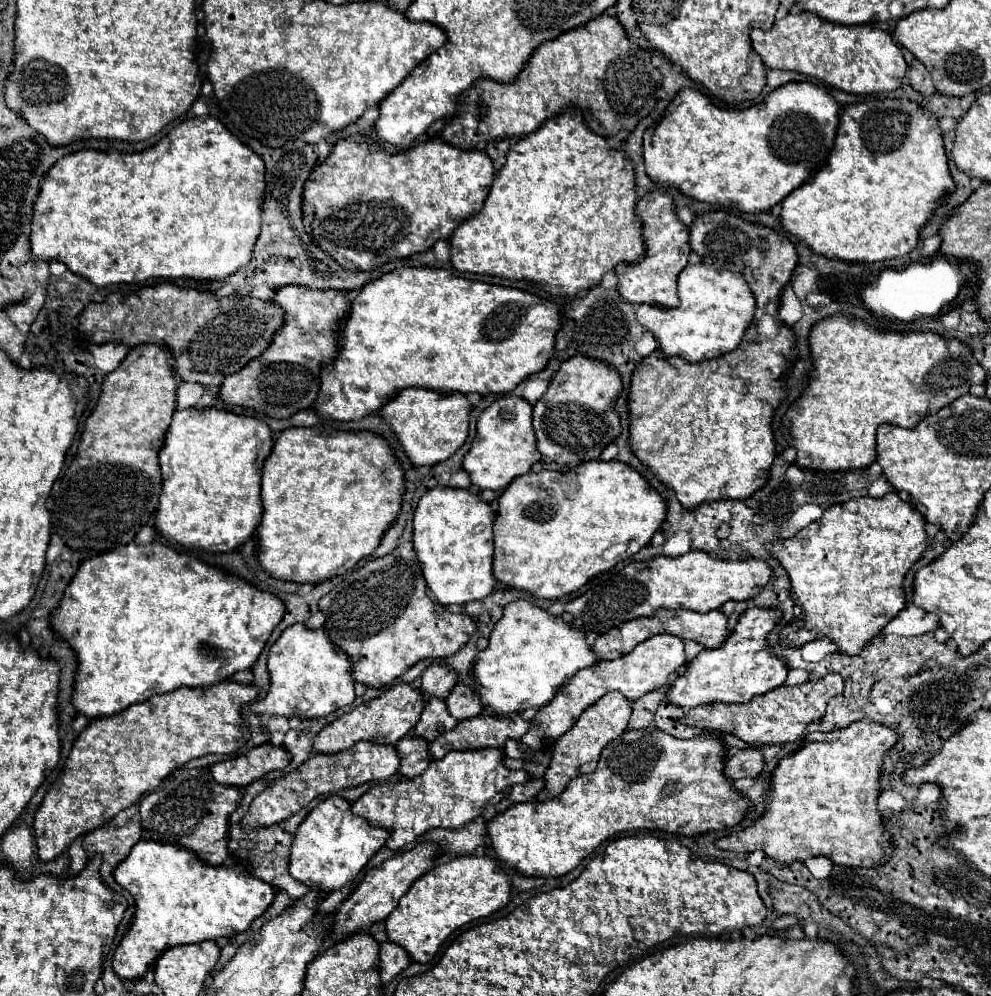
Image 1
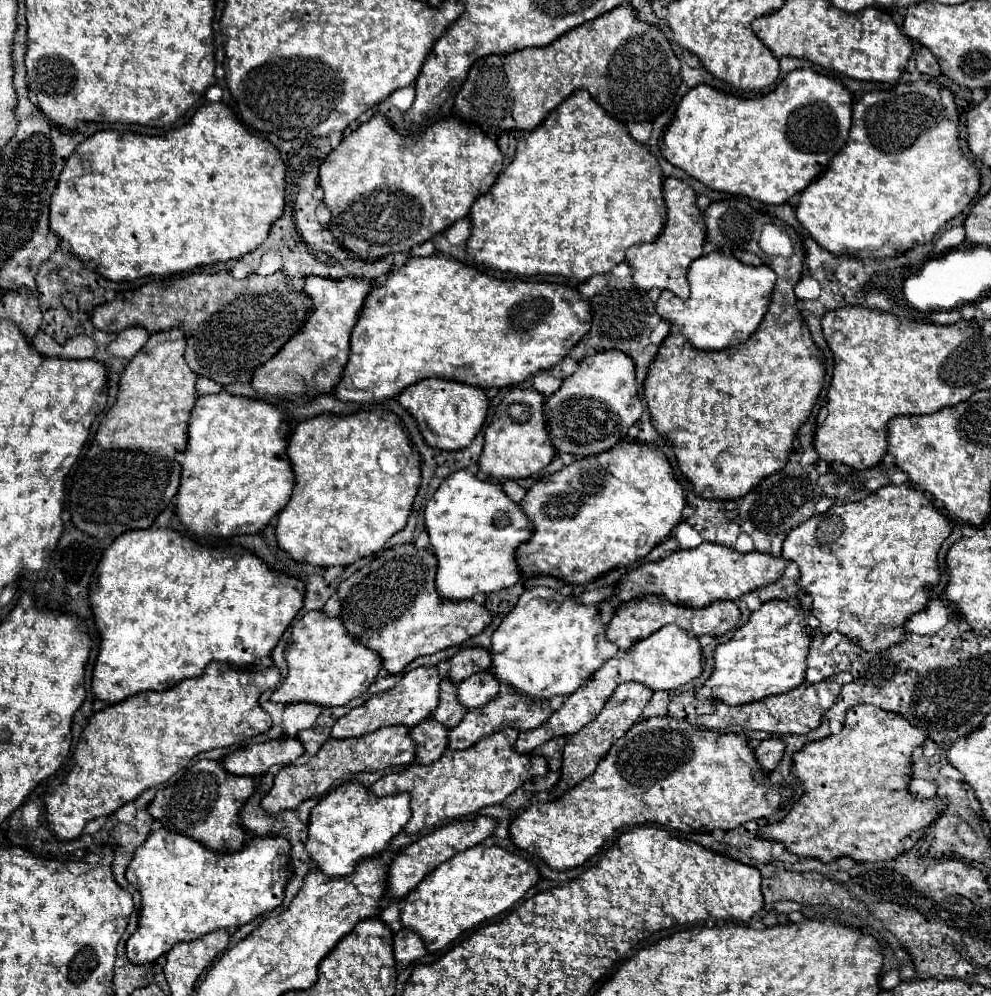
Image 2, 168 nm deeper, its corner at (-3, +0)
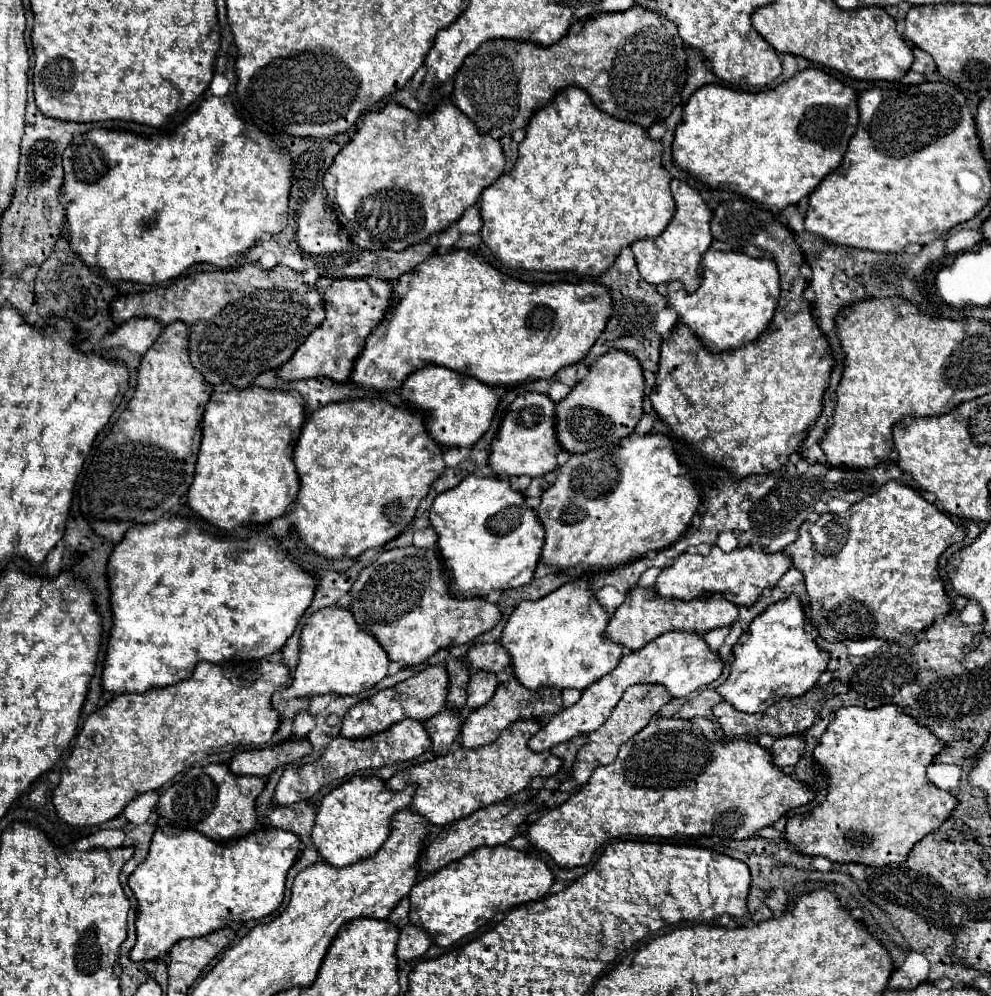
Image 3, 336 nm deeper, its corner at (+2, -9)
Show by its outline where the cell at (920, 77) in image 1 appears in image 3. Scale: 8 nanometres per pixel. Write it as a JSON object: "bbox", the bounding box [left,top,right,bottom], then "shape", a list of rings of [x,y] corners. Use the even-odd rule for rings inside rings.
{"bbox":[912,47,936,75],"shape":[[[914,47],[912,51],[914,51],[914,63],[912,63],[912,71],[922,73],[922,75],[932,75],[932,73],[936,73],[934,59],[932,59],[932,57],[930,57],[926,51],[922,51],[922,49],[918,49],[918,47]]]}

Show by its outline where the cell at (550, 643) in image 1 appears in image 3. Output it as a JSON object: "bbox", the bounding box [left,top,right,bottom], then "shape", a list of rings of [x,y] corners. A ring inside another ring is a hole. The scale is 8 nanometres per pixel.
{"bbox":[500,577,622,689],"shape":[[[584,577],[582,581],[572,581],[548,597],[542,597],[540,601],[522,601],[514,613],[510,615],[502,637],[500,645],[508,651],[510,655],[510,667],[514,671],[514,677],[518,683],[522,683],[528,689],[542,689],[542,687],[556,687],[556,689],[586,689],[606,673],[610,673],[620,657],[622,657],[622,645],[616,645],[606,639],[604,629],[608,625],[608,615],[596,601],[594,593],[588,587],[588,579]]]}

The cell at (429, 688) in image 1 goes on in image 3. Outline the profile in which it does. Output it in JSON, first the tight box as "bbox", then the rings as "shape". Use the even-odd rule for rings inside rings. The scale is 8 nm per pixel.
{"bbox":[466,643,508,673],"shape":[[[480,643],[470,647],[466,655],[466,663],[470,671],[492,671],[498,673],[508,667],[508,653],[504,653],[498,643]]]}

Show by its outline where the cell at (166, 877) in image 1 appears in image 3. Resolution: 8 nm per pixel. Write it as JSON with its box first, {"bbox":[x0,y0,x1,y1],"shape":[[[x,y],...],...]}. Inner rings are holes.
{"bbox":[128,827,300,961],"shape":[[[272,827],[224,845],[196,831],[158,829],[146,859],[128,877],[138,899],[136,945],[130,959],[154,961],[182,939],[204,937],[234,923],[268,917],[282,903],[286,873],[298,851],[300,841],[294,833]]]}

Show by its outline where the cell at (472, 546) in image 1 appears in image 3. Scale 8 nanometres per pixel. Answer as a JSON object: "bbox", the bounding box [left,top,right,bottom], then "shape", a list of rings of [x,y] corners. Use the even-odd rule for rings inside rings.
{"bbox":[430,475,544,597],"shape":[[[468,475],[460,485],[440,493],[430,509],[430,527],[438,533],[438,551],[444,559],[446,571],[450,575],[450,595],[452,597],[486,597],[490,591],[508,591],[522,585],[534,575],[540,561],[540,551],[544,543],[544,529],[536,519],[534,511],[526,507],[524,497],[510,489],[508,479],[496,477],[474,477]]]}

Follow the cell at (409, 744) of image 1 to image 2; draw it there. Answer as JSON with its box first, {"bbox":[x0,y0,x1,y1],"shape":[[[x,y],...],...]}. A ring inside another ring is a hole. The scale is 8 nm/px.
{"bbox":[411,720,449,764],"shape":[[[423,720],[423,724],[411,728],[411,734],[413,740],[417,740],[417,762],[433,764],[443,756],[449,734],[445,724],[435,720]]]}

